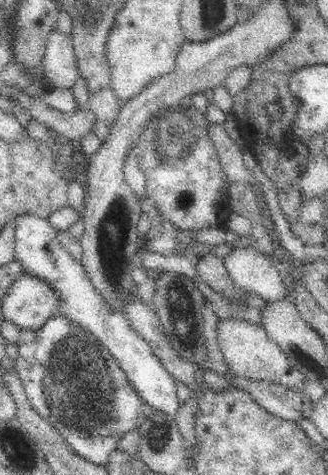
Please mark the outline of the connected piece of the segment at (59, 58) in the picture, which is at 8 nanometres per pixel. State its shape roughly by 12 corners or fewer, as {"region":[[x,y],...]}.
{"region":[[49,34],[42,69],[51,90],[81,78],[72,35]]}

